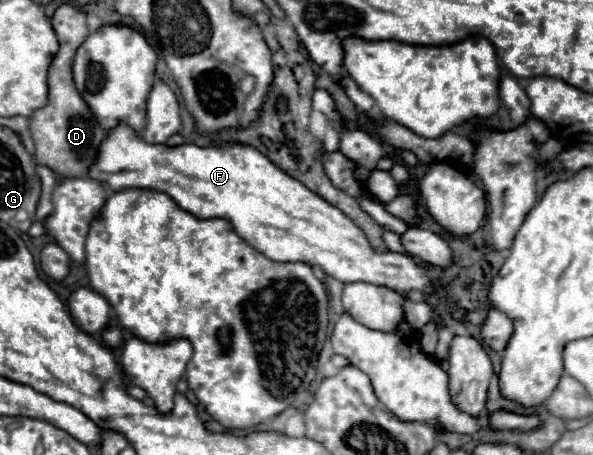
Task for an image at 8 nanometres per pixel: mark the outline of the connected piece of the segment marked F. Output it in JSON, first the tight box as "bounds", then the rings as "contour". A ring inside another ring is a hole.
{"bounds":[89,124,433,296],"contour":[[[119,124],[113,132],[107,134],[105,144],[101,144],[97,154],[97,164],[93,164],[89,176],[107,184],[113,190],[123,188],[149,188],[157,192],[169,194],[181,208],[193,212],[201,218],[225,218],[233,224],[235,232],[259,250],[263,256],[277,262],[305,262],[309,266],[319,266],[327,276],[349,284],[349,282],[369,282],[381,284],[401,292],[403,296],[417,288],[425,294],[433,290],[433,280],[427,270],[431,268],[427,262],[417,258],[409,258],[395,252],[373,252],[367,236],[357,228],[341,210],[333,208],[329,202],[321,200],[315,192],[309,192],[299,180],[291,178],[283,170],[279,170],[269,158],[265,158],[259,150],[243,144],[223,144],[199,148],[195,144],[181,144],[175,148],[145,144],[141,136],[137,136],[129,126]]]}

